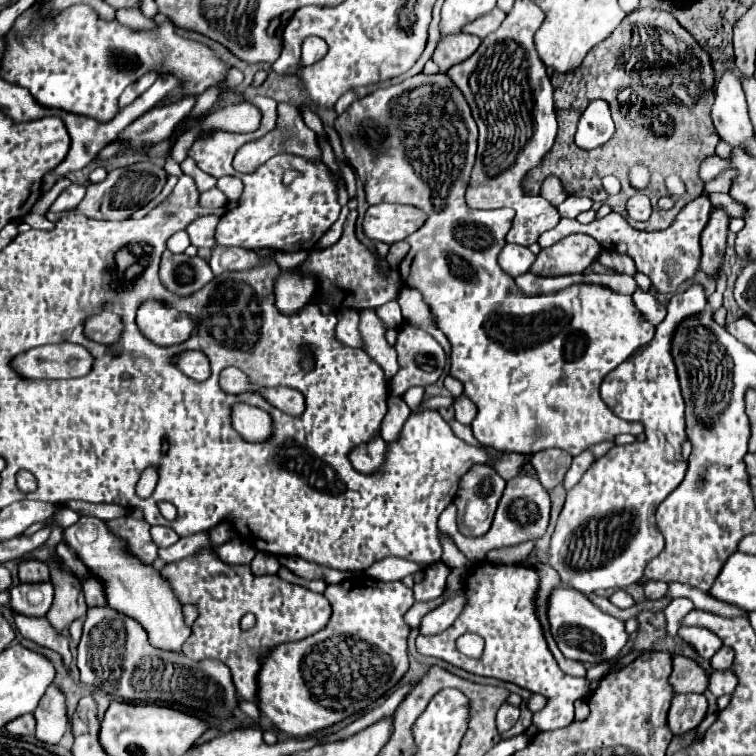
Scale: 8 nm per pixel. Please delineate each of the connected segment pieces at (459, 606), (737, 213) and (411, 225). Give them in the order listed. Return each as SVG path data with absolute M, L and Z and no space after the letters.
M456 594L454 598L446 600L442 606L432 610L430 614L424 616L420 624L420 634L440 634L446 628L452 626L452 622L460 616L460 612L466 606L466 594Z
M706 194L706 196L712 202L712 206L722 208L728 214L728 218L744 218L746 206L736 202L730 194Z
M376 204L366 210L364 232L370 240L394 244L426 222L426 214L410 204Z

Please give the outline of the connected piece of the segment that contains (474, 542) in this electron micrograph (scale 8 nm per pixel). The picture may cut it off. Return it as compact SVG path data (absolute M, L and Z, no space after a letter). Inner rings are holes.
M522 474L522 476L512 478L510 482L506 482L504 494L500 498L500 504L498 504L498 510L496 510L496 516L494 516L494 522L492 522L492 528L488 530L488 534L484 534L480 538L462 536L458 532L457 509L454 503L448 505L440 515L438 528L446 536L452 538L456 548L466 558L470 558L474 562L474 560L484 560L486 554L490 550L494 550L494 548L516 546L516 544L522 544L522 542L528 542L528 540L538 540L546 532L546 528L548 528L548 518L550 518L550 498L548 498L548 492L542 488L542 484L538 480ZM516 498L526 498L526 500L516 500Z

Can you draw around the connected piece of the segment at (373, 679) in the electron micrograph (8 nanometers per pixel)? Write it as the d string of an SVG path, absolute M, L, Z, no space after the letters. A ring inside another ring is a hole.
M358 574L342 584L330 584L324 592L324 598L332 606L330 622L320 632L304 640L270 648L260 662L256 692L258 708L278 730L296 738L306 738L312 732L344 720L356 710L366 710L372 704L372 698L386 694L408 670L406 640L410 628L404 622L404 614L414 604L412 588L404 586L402 582L380 582L366 574Z

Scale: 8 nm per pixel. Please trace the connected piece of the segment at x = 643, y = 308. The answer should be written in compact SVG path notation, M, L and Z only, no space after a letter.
M636 290L634 292L634 304L638 306L638 310L644 314L644 318L648 322L654 322L656 326L666 318L666 306L660 304L650 292L644 292L644 290Z

